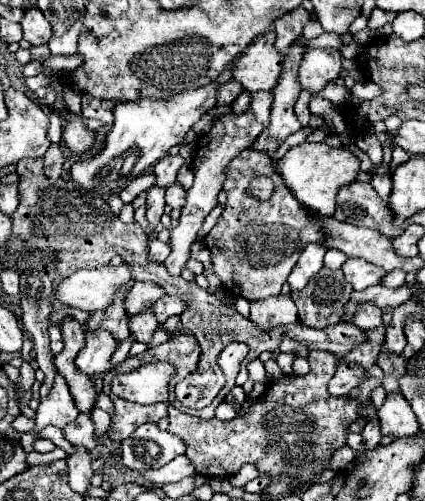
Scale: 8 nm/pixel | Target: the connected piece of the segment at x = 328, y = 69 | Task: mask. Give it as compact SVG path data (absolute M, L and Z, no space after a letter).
M307 49L301 59L301 85L311 93L319 93L327 81L339 77L341 53L337 49Z

